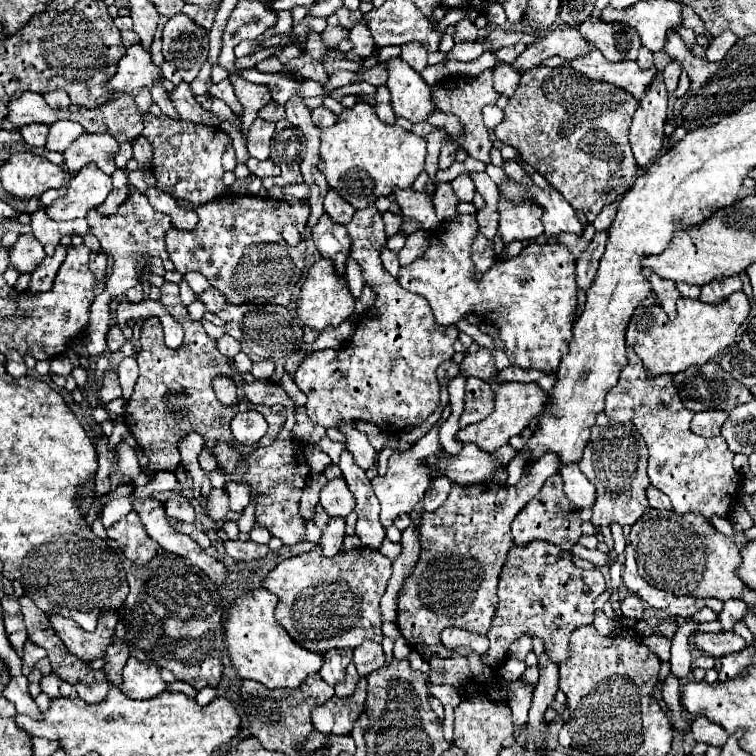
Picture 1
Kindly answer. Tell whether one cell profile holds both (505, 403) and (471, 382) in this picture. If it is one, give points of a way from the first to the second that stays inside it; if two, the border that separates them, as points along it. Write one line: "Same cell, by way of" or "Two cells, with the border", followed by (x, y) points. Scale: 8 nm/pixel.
Two cells, with the border (461, 429), (472, 425), (472, 423), (480, 423), (490, 413), (493, 413), (495, 393), (491, 384)

